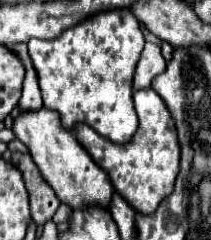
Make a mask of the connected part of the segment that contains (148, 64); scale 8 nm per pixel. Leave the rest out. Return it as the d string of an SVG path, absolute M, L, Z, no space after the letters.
M147 42L141 58L137 62L137 70L135 70L135 78L133 78L133 88L141 90L141 88L149 88L151 80L161 74L165 70L165 58L161 56L161 48L157 44Z

